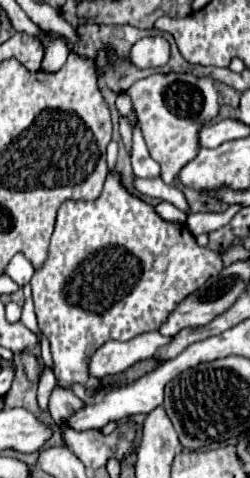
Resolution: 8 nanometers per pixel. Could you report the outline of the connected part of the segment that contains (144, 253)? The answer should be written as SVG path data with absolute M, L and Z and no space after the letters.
M112 140L106 150L108 176L102 194L94 202L70 200L60 206L48 260L30 280L38 328L50 342L56 384L60 388L80 384L96 396L104 396L110 386L102 384L96 376L88 376L88 360L94 352L109 340L127 341L142 332L158 330L188 294L196 292L208 278L222 270L220 254L210 248L200 248L184 224L162 220L150 204L132 196L122 186L116 156L118 144Z

